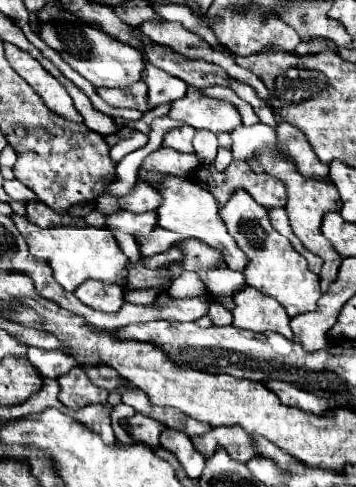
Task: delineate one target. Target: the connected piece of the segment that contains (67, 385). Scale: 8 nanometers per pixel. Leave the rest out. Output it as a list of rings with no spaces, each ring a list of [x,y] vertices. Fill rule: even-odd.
[[[73,367],[67,375],[61,375],[59,379],[61,393],[59,401],[69,409],[83,409],[91,403],[107,403],[107,391],[95,387],[85,371],[81,367]]]

